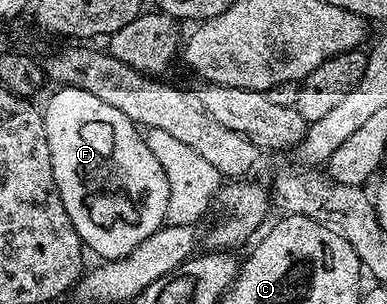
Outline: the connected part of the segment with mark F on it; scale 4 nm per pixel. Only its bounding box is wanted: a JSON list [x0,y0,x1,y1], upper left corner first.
[42,86,170,261]

